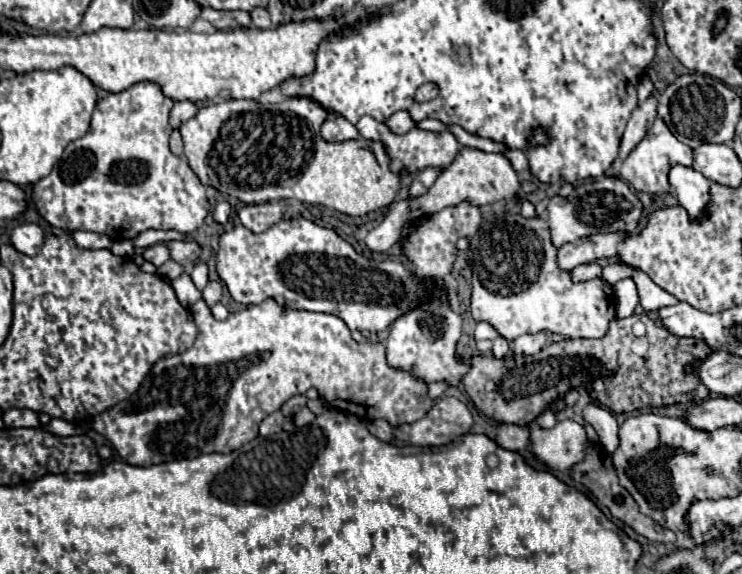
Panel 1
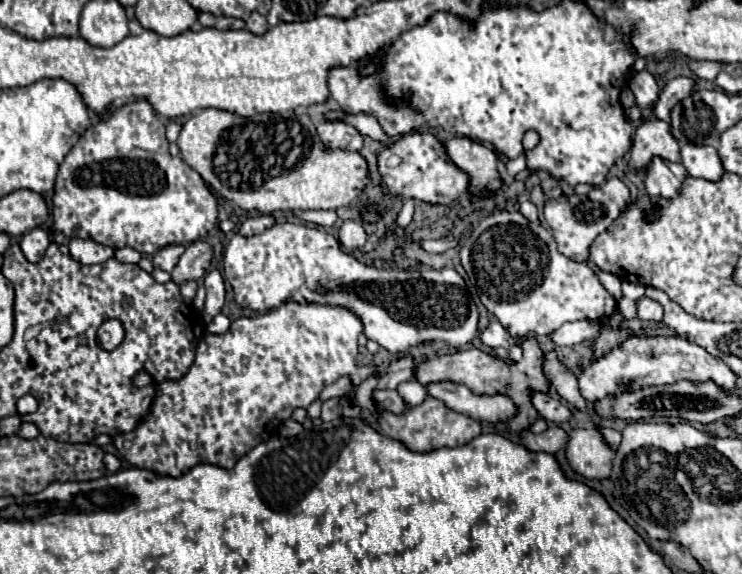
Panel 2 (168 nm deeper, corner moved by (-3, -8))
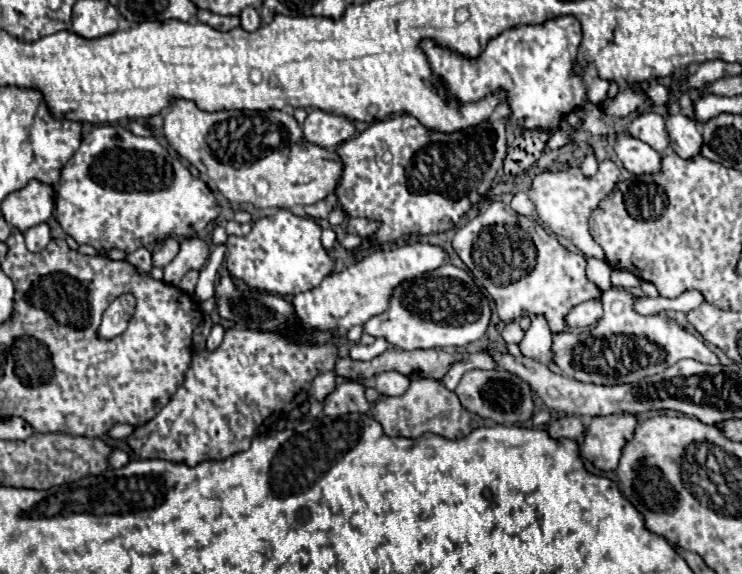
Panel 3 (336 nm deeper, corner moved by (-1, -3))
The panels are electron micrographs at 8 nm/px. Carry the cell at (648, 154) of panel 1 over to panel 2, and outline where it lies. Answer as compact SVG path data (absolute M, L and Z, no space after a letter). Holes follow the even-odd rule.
M646 119L634 133L628 169L630 173L646 173L652 159L662 157L672 163L682 163L680 145L670 133L670 125L664 121Z

